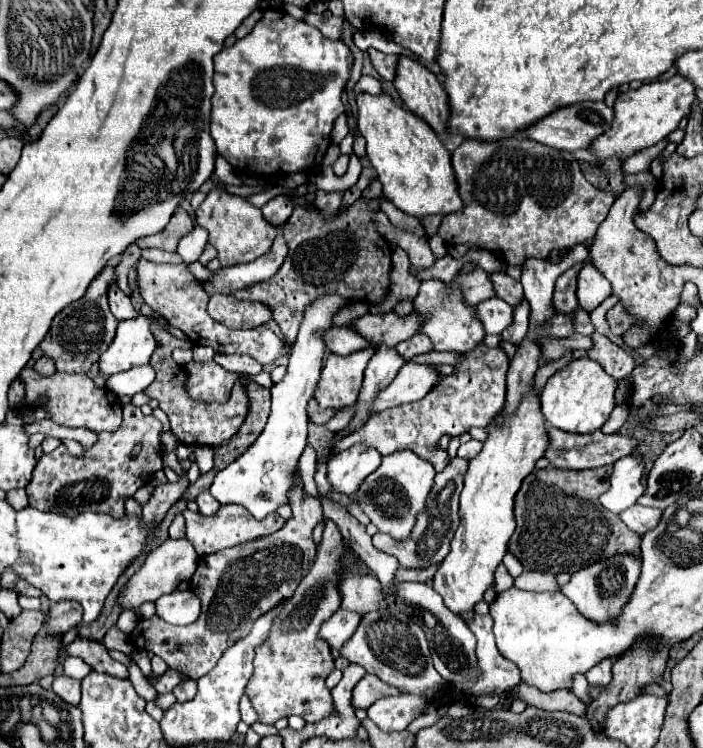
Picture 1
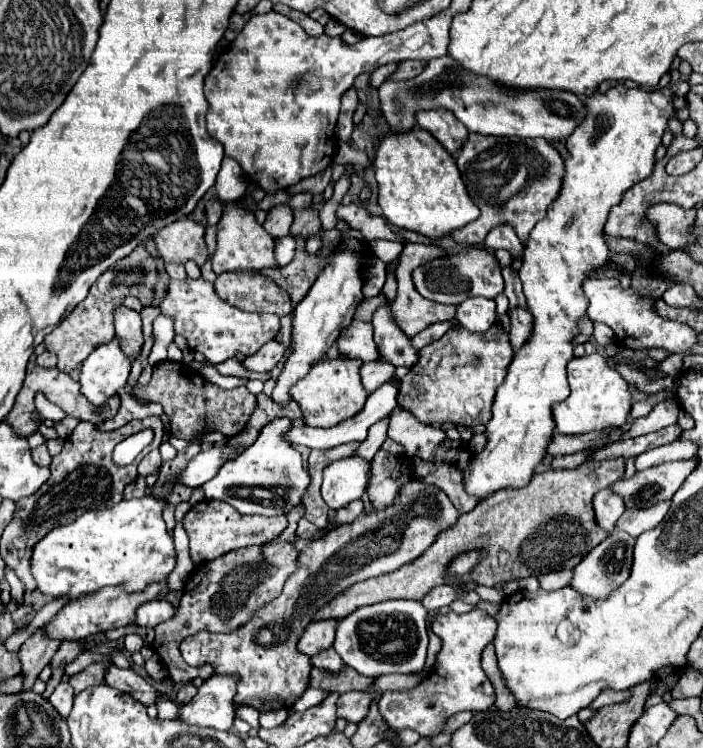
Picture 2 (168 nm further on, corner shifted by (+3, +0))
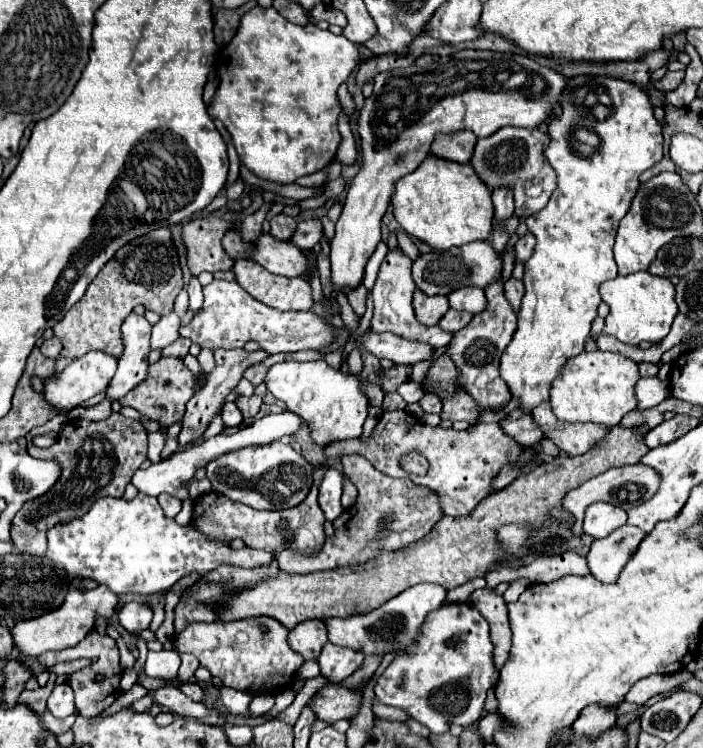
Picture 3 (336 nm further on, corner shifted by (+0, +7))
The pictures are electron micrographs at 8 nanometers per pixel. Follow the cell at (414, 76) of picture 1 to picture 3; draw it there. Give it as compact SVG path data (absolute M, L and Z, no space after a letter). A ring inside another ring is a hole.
M449 132L449 136L437 136L429 154L465 164L473 154L475 142L477 138L473 136L473 132Z

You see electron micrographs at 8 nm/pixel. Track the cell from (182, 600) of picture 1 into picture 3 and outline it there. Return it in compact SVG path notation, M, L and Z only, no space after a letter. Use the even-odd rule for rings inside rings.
M129 602L119 610L119 622L131 634L139 634L147 630L153 618L153 608L145 602Z

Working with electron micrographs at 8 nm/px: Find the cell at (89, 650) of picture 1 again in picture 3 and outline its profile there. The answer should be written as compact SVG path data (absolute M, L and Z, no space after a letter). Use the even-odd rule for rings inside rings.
M165 686L165 688L159 688L155 692L151 692L153 696L153 702L157 702L159 706L165 706L169 708L171 712L175 714L181 714L181 716L189 716L189 718L197 718L205 724L213 724L213 726L221 726L225 724L225 720L221 718L221 714L217 710L209 710L205 708L201 702L193 702L189 700L179 688L175 686Z

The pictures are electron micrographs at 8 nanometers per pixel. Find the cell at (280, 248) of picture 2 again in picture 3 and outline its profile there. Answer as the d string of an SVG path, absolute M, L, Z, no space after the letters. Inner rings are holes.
M305 220L305 222L297 224L295 236L289 242L293 242L293 246L303 248L307 252L319 242L321 234L323 234L323 226L319 220Z

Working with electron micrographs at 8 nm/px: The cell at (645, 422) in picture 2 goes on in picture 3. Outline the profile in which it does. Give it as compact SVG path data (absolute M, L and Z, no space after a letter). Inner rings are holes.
M549 402L541 404L533 412L533 420L545 430L545 436L557 444L559 450L567 452L569 456L585 454L589 448L593 448L599 440L603 440L613 428L605 424L567 424L559 422L551 408Z

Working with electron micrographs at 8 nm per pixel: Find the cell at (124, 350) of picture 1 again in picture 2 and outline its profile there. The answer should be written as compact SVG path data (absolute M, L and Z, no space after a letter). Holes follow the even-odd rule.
M118 339L98 347L82 363L80 369L80 393L96 407L106 403L120 387L126 385L130 375L130 359L118 351Z

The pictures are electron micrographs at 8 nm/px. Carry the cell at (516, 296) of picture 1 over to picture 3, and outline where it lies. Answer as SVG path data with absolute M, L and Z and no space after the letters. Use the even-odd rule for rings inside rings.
M516 233L512 234L503 254L495 252L495 248L491 246L489 240L475 240L469 244L463 244L461 248L449 248L449 252L427 252L421 254L415 262L413 262L413 280L415 286L421 288L425 294L435 296L435 294L443 294L447 296L449 292L455 292L457 288L463 286L477 286L477 288L485 288L493 282L497 282L501 278L503 272L503 258L509 252L509 248L514 246L519 240Z

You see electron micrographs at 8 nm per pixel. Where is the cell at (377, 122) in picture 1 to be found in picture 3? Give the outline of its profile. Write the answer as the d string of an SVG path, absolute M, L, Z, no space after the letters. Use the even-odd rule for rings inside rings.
M427 156L417 170L397 180L391 206L399 226L435 250L449 250L471 240L487 240L493 224L491 192L473 174L471 164L441 160L439 156Z

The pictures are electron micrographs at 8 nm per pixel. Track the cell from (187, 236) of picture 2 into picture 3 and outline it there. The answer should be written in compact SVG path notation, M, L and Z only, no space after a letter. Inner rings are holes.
M213 214L183 224L181 236L187 250L187 266L191 274L199 276L203 270L217 272L233 268L233 260L221 248L223 232L229 228L233 228L231 222L221 220Z

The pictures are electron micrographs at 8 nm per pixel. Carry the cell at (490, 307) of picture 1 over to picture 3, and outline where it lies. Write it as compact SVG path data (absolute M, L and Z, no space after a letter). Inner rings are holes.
M459 288L455 292L451 292L449 296L449 304L453 310L459 310L459 312L473 312L473 314L479 314L487 308L487 298L485 298L485 290L481 288Z

